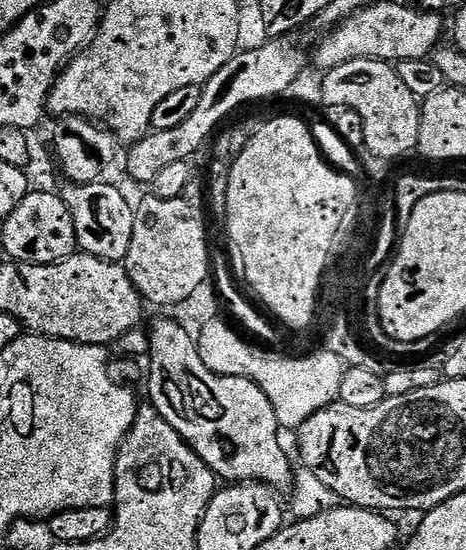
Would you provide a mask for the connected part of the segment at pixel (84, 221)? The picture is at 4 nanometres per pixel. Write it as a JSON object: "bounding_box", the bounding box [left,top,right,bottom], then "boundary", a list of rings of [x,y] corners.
{"bounding_box":[59,182,135,262],"boundary":[[[68,182],[59,194],[73,217],[76,246],[84,253],[112,262],[120,262],[128,251],[132,240],[135,210],[125,193],[115,186],[93,183]]]}

